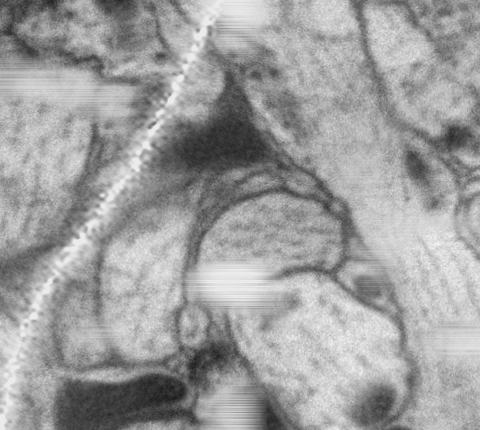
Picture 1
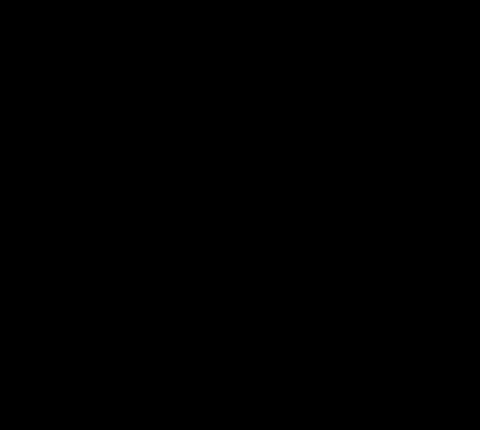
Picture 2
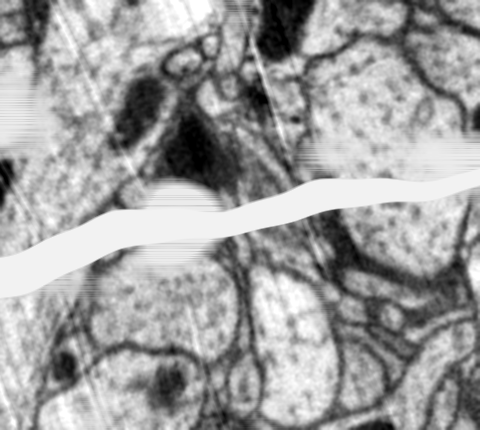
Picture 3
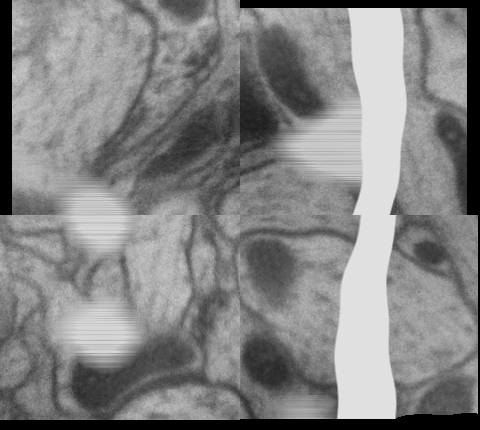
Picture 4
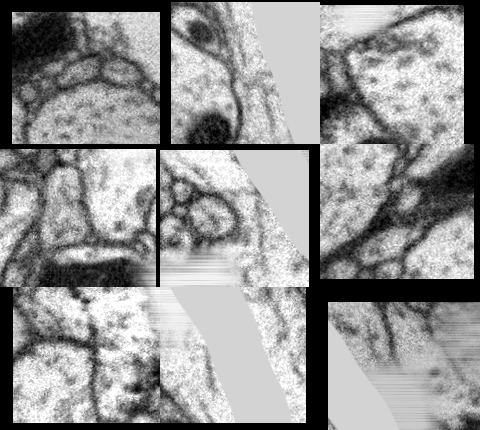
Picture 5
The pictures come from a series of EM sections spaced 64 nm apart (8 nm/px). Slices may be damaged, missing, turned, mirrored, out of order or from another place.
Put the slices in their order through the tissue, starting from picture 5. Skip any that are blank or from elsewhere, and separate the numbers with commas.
5, 1, 3, 4

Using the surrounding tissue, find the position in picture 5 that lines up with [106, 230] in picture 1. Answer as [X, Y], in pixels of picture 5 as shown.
[412, 241]

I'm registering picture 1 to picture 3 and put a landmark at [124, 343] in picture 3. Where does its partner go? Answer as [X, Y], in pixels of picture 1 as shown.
[310, 268]

